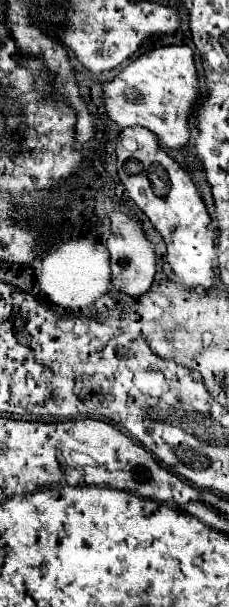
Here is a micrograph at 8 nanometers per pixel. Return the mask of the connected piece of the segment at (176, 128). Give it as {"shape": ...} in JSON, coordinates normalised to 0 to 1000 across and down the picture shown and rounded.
{"shape":[[[703,76],[677,79],[624,92],[607,92],[598,99],[581,99],[546,115],[528,115],[485,135],[450,138],[450,175],[467,191],[520,208],[520,211],[581,211],[581,208],[616,208],[659,214],[694,234],[747,247],[790,247],[808,241],[808,234],[834,224],[825,214],[825,181],[860,161],[860,122],[852,122],[852,105],[843,105],[843,86],[825,76]]]}

